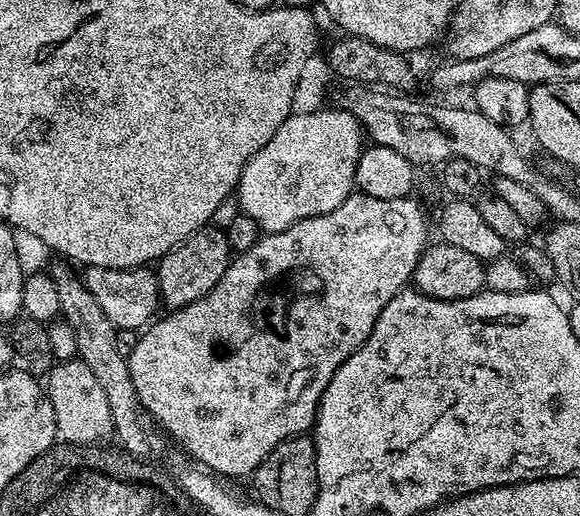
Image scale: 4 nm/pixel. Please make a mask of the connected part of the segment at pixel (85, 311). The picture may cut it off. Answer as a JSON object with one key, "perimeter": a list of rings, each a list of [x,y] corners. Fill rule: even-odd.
{"perimeter":[[[71,265],[68,266],[51,267],[50,273],[58,292],[58,304],[63,321],[68,322],[70,328],[74,328],[74,336],[78,339],[78,357],[86,364],[86,368],[90,368],[90,372],[94,372],[98,384],[102,384],[102,392],[106,392],[112,428],[115,437],[120,437],[120,442],[124,445],[121,447],[133,456],[148,456],[144,454],[152,450],[152,432],[147,427],[150,415],[138,400],[138,392],[134,388],[134,382],[130,380],[127,357],[118,352],[117,329],[106,316],[106,312],[98,308],[94,296],[90,296],[90,292],[84,287],[83,277],[77,271],[75,274],[71,270],[73,269]]]}

